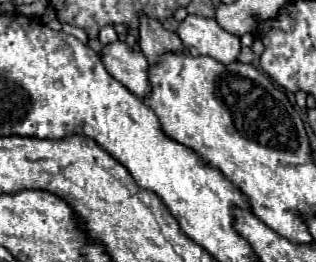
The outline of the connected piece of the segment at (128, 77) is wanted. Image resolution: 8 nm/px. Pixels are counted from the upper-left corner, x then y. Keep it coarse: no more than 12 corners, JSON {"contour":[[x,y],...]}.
{"contour":[[124,42],[104,48],[106,70],[132,94],[150,94],[148,60]]}

